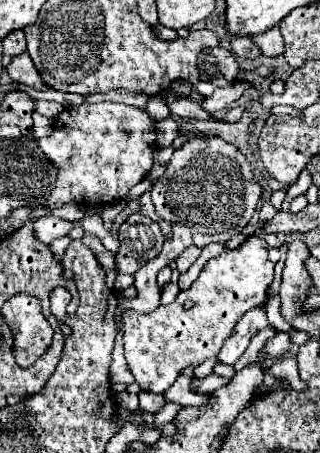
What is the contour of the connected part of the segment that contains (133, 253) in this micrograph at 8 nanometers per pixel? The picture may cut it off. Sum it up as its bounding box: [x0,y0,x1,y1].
[114,212,164,274]

